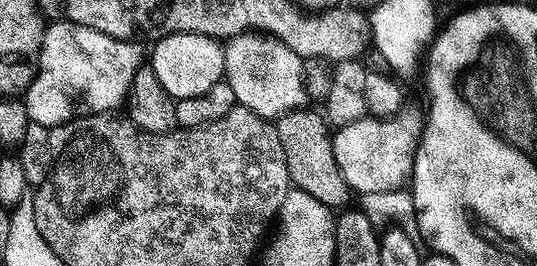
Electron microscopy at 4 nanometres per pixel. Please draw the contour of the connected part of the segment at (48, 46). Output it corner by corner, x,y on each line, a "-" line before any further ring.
52,21
44,31
34,79
22,94
29,122
55,127
87,113
119,110
127,102
132,79
145,60
145,50
143,53
140,49
143,48
137,42
102,35
94,27

